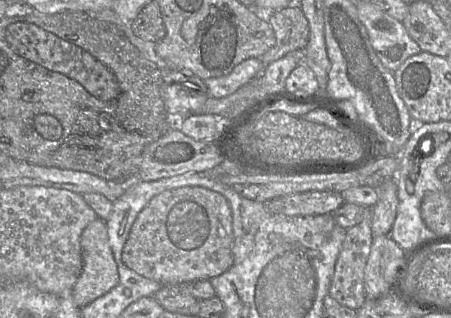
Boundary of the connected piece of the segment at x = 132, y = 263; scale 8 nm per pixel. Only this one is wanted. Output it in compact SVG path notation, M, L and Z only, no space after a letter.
M202 186L163 191L138 214L124 244L122 261L140 276L163 286L209 280L233 265L232 223L230 204L218 192Z

